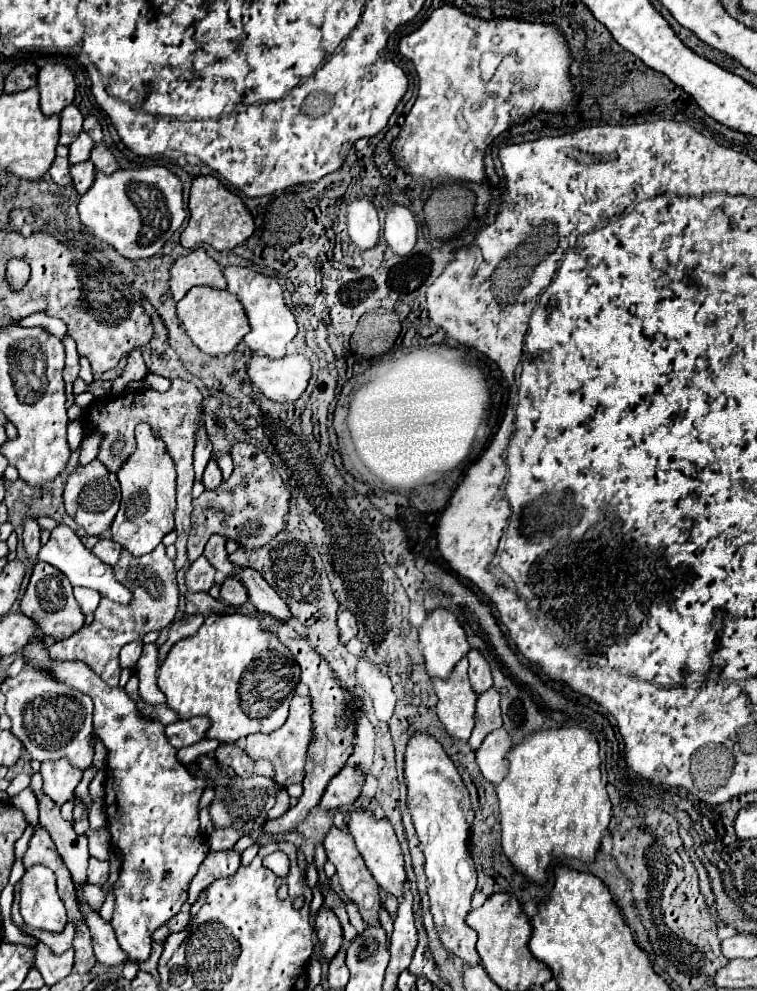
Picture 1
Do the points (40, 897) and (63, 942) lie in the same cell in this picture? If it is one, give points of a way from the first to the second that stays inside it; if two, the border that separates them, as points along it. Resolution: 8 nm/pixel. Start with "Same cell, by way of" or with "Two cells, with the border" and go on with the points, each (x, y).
Two cells, with the border (25, 924), (39, 930), (59, 934), (65, 930), (66, 924), (69, 921)

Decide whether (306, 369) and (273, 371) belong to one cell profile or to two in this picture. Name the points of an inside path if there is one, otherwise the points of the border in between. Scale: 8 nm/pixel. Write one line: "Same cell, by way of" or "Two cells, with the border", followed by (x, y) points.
Same cell, by way of (289, 369)

